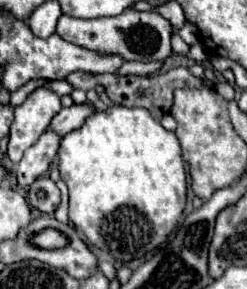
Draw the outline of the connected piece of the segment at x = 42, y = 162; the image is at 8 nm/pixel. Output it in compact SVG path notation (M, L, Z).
M46 130L36 144L32 144L20 164L16 166L16 178L18 178L18 184L20 186L30 186L38 176L42 176L44 172L48 172L50 168L50 162L54 160L56 152L58 152L58 146L60 146L60 136L54 132L54 130Z

